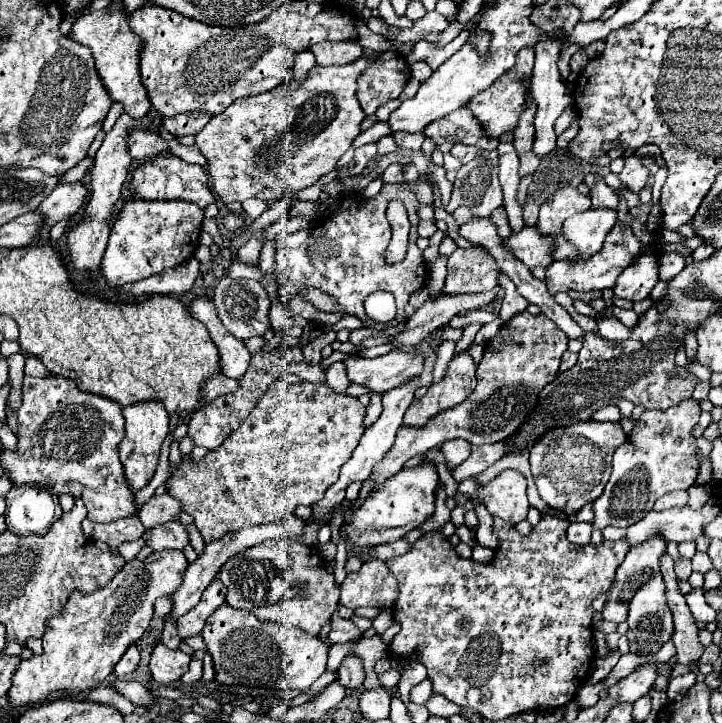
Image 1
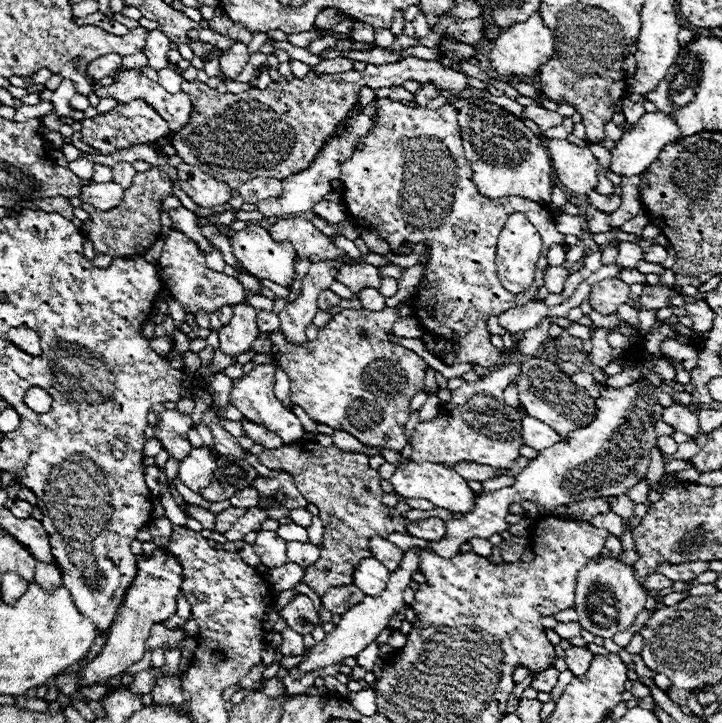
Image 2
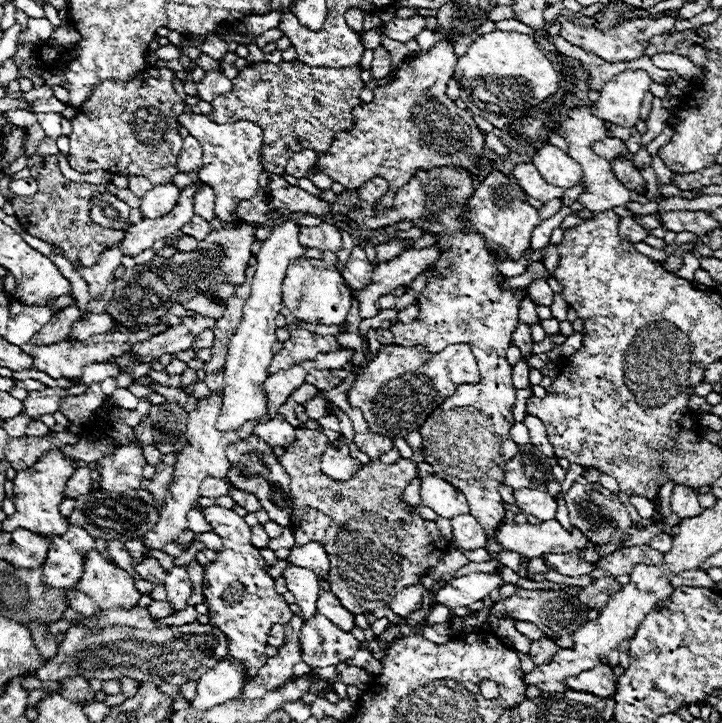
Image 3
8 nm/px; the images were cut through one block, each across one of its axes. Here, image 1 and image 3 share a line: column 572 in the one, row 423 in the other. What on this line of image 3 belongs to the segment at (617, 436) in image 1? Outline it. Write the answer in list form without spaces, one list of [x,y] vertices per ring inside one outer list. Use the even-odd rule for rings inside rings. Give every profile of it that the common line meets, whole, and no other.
[[[442,166],[428,172],[416,172],[416,176],[396,192],[394,203],[388,210],[373,213],[388,189],[387,182],[380,177],[364,183],[357,189],[359,204],[348,212],[348,220],[368,232],[408,220],[426,234],[438,238],[436,246],[440,248],[440,256],[424,270],[428,284],[416,298],[420,308],[418,318],[412,324],[394,324],[390,330],[394,334],[394,344],[420,344],[430,352],[440,352],[448,344],[468,344],[478,360],[480,382],[476,386],[460,386],[454,396],[444,400],[444,404],[428,416],[426,424],[420,426],[420,434],[424,460],[432,466],[442,466],[434,468],[434,472],[464,492],[470,504],[470,514],[478,520],[484,532],[492,532],[504,516],[502,498],[498,494],[498,486],[504,482],[504,466],[512,456],[516,456],[518,448],[510,438],[510,428],[516,422],[512,414],[516,388],[512,386],[512,366],[506,362],[506,350],[510,348],[512,332],[518,326],[518,310],[524,290],[502,288],[504,280],[496,264],[508,260],[508,254],[504,250],[488,250],[484,236],[464,228],[460,220],[474,192],[474,180],[468,170]]]

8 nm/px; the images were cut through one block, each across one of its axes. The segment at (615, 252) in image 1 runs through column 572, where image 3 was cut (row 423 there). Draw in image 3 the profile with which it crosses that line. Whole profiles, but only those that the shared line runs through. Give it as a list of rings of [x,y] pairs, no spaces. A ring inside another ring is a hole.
[[[278,414],[276,418],[272,418],[268,422],[256,424],[256,428],[254,428],[254,434],[260,436],[266,444],[272,444],[272,448],[274,446],[286,448],[288,444],[292,444],[292,440],[296,440],[294,432],[296,432],[296,428],[282,414]]]

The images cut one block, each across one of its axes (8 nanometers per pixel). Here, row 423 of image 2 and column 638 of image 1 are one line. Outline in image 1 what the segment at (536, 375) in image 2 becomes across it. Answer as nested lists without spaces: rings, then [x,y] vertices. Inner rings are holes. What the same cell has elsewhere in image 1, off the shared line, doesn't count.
[[[652,534],[646,542],[630,548],[624,562],[616,570],[616,580],[612,582],[612,588],[606,592],[606,604],[604,604],[604,610],[602,610],[604,620],[610,620],[614,624],[620,624],[620,622],[626,620],[632,596],[640,590],[640,586],[644,586],[648,582],[650,576],[660,572],[660,558],[664,554],[666,554],[666,540],[660,534]]]

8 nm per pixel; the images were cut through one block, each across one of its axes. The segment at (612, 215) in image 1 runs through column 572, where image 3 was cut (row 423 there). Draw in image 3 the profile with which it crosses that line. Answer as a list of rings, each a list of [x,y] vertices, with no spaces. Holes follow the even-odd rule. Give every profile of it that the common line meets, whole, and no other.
[[[286,220],[284,224],[276,226],[268,240],[262,242],[260,252],[256,256],[256,272],[252,280],[252,294],[244,304],[242,322],[236,334],[230,340],[226,364],[224,364],[224,396],[222,408],[216,420],[216,428],[222,432],[238,430],[248,420],[258,420],[268,414],[266,408],[266,392],[262,390],[264,380],[268,378],[266,368],[272,362],[272,344],[276,342],[276,316],[282,308],[282,280],[290,260],[302,258],[306,248],[296,240],[298,224]]]

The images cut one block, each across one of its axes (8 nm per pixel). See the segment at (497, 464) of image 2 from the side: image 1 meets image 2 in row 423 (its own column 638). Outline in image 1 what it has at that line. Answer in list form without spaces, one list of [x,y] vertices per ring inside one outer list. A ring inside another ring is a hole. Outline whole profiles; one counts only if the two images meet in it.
[[[688,398],[664,412],[644,412],[640,420],[636,420],[636,428],[632,432],[632,436],[628,436],[628,440],[614,452],[614,466],[612,466],[612,476],[602,492],[600,498],[596,498],[594,506],[594,528],[604,528],[606,524],[612,526],[632,526],[636,524],[636,520],[642,520],[654,506],[654,502],[658,498],[662,498],[668,492],[674,490],[688,490],[698,476],[698,460],[694,458],[696,452],[696,442],[692,436],[692,428],[699,422],[700,406],[696,400]]]

